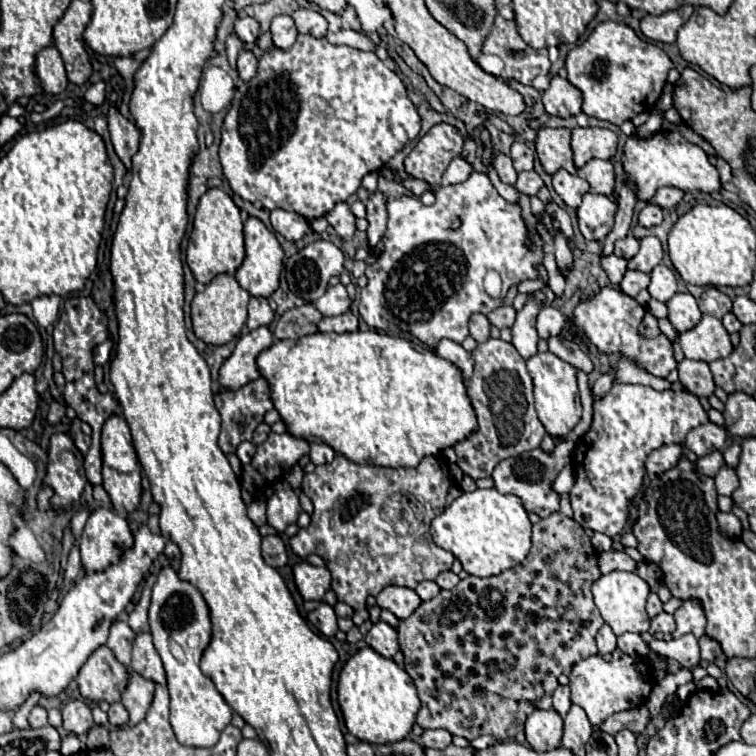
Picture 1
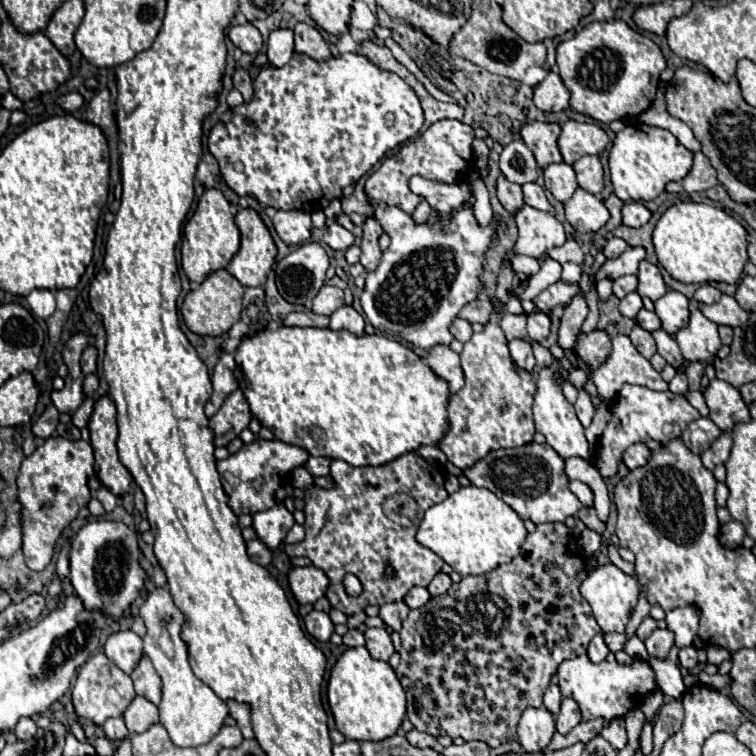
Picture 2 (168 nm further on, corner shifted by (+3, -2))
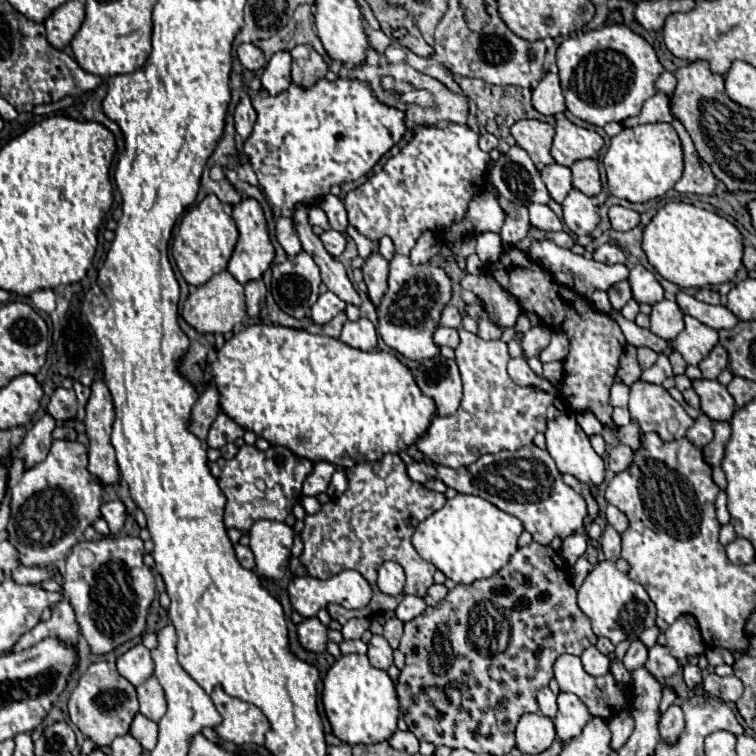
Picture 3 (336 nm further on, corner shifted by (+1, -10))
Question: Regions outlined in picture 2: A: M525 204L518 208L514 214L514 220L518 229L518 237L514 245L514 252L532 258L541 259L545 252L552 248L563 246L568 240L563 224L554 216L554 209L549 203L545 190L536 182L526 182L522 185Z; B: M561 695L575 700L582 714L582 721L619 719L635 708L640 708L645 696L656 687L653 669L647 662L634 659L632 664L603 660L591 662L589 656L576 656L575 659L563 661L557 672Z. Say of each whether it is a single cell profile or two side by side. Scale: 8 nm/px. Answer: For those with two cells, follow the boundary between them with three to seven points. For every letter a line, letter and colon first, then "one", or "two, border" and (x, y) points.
A: two, border (525, 204), (527, 203), (537, 209), (549, 211), (553, 214)
B: one

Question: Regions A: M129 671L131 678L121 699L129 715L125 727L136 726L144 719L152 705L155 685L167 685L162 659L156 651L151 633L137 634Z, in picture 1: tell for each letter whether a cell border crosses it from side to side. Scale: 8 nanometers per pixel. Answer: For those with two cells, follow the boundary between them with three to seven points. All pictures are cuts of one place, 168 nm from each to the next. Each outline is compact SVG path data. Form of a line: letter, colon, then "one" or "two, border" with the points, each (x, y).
A: two, border (129, 669), (131, 668), (155, 684)

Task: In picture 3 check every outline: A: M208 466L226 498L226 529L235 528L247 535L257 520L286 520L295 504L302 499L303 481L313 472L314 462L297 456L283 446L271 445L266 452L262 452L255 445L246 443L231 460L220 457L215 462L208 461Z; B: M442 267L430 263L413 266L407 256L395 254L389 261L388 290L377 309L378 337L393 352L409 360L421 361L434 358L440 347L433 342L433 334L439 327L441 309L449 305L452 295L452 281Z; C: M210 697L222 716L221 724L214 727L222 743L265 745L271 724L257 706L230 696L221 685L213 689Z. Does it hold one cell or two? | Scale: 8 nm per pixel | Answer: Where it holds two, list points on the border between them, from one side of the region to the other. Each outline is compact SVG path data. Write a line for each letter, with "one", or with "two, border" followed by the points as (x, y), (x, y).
A: one
B: one
C: one

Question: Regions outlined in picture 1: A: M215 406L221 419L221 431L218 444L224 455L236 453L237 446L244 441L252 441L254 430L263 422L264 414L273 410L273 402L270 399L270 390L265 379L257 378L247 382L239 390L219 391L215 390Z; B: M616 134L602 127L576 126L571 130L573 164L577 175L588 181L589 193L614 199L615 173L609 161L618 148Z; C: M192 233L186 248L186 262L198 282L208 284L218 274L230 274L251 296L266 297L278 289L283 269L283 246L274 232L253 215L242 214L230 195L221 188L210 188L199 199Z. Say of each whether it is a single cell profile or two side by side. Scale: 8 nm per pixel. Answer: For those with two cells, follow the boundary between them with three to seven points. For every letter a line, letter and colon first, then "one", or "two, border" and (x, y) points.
A: one
B: two, border (608, 160), (593, 158), (577, 169)
C: two, border (245, 216), (242, 221), (244, 255), (241, 263), (232, 274)

